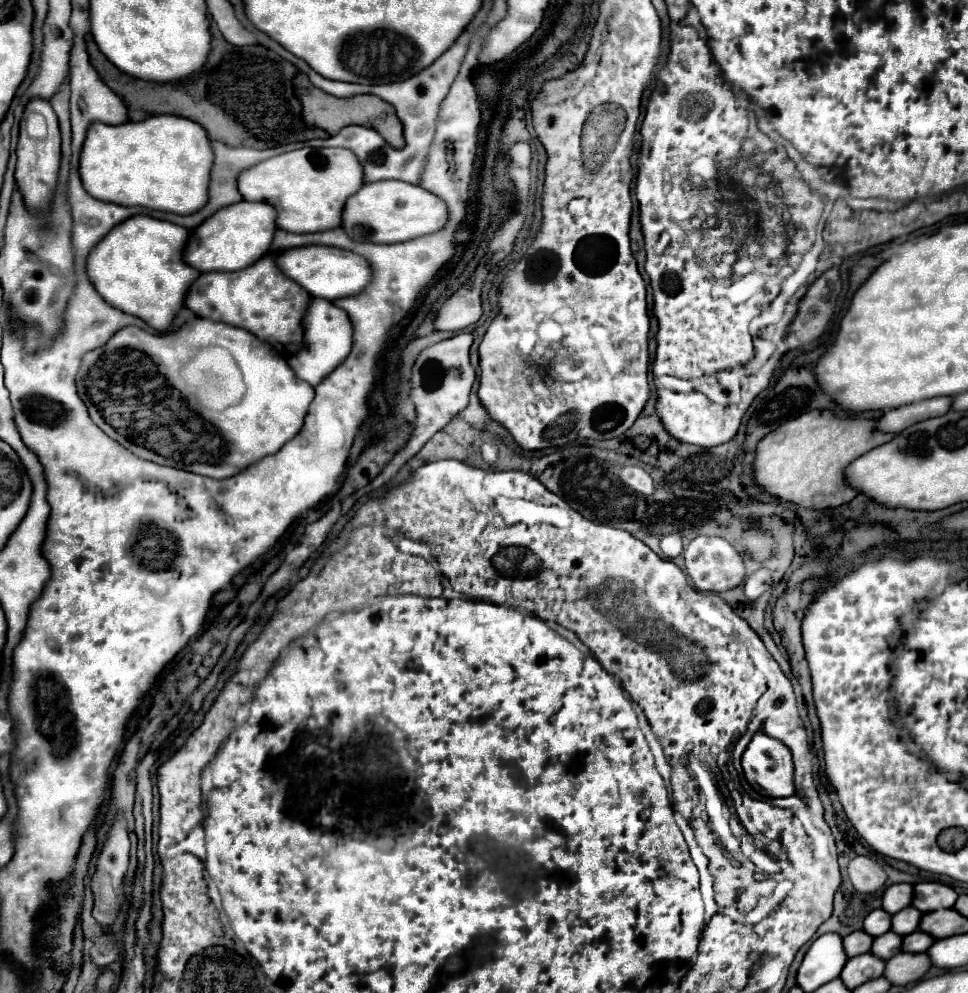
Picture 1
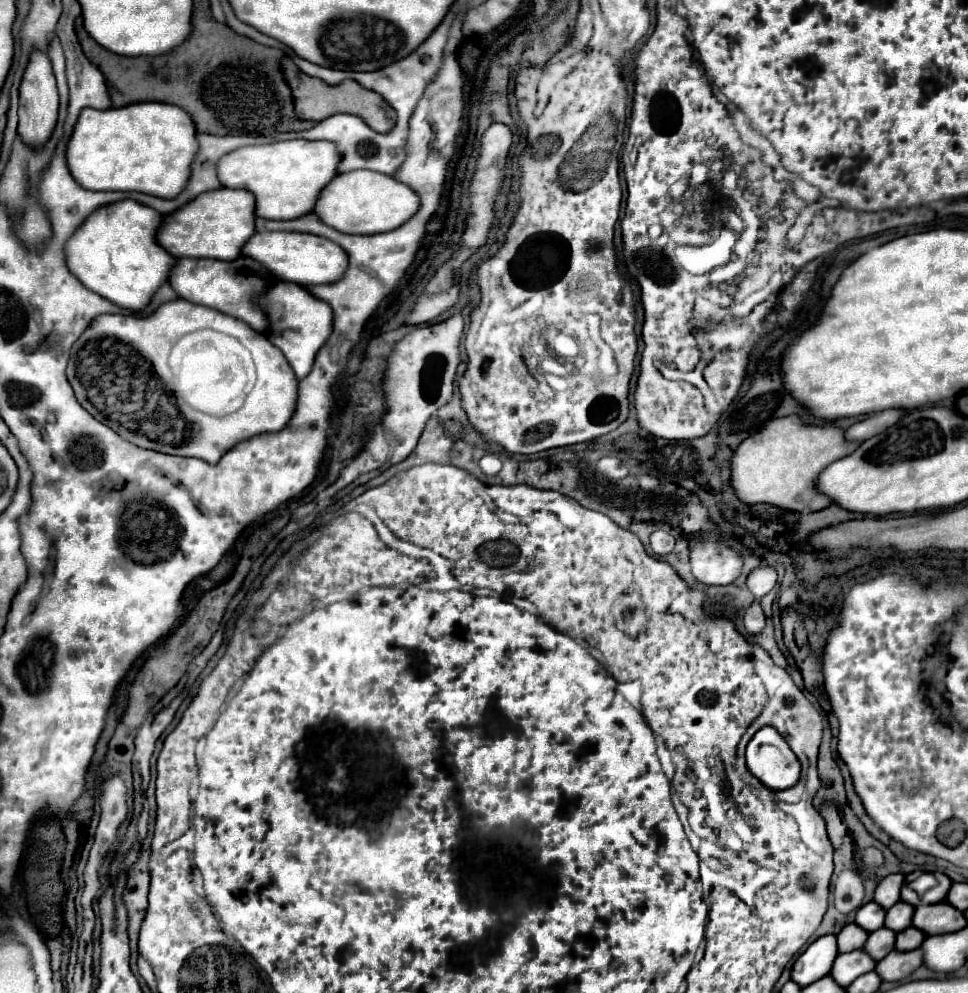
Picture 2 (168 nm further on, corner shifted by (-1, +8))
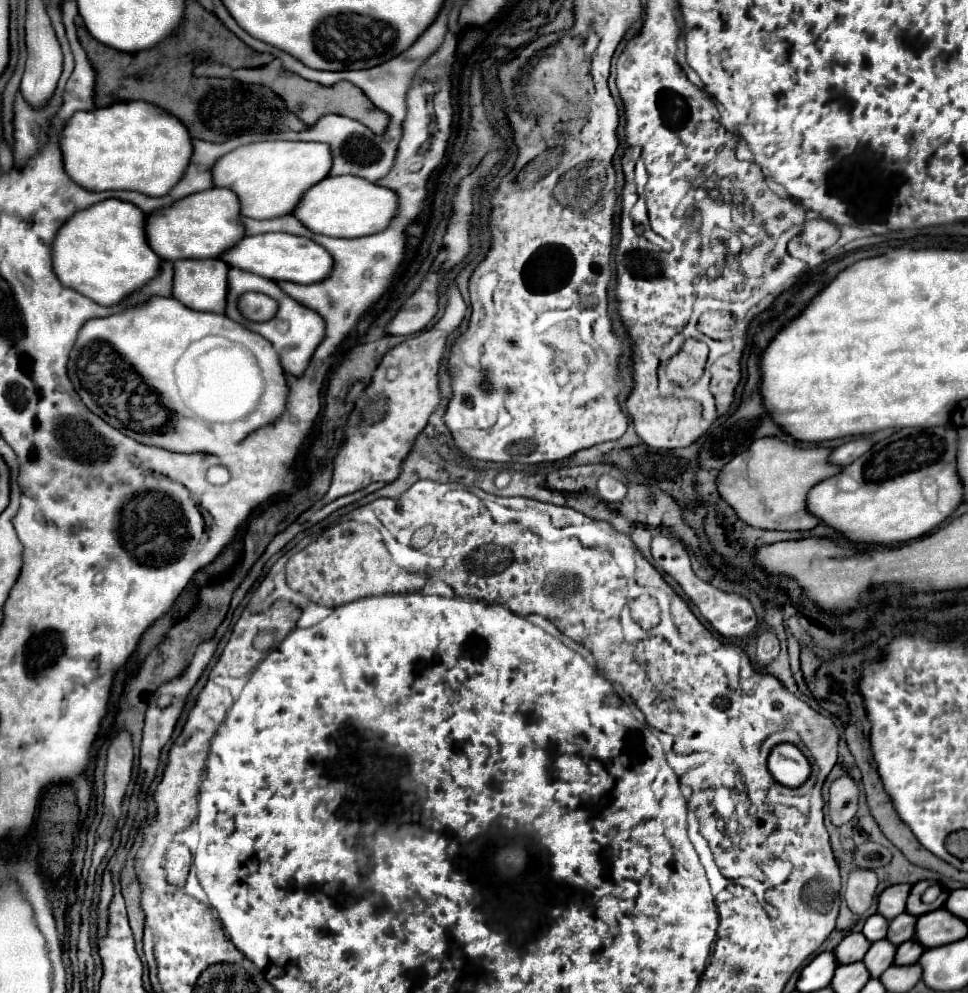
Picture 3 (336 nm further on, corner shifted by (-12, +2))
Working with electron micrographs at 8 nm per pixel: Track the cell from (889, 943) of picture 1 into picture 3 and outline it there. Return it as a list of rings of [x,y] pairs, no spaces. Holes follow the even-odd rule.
[[[880,939],[872,943],[864,957],[864,965],[868,967],[872,977],[880,977],[890,965],[894,965],[894,955],[896,955],[896,945],[892,945],[888,939]]]

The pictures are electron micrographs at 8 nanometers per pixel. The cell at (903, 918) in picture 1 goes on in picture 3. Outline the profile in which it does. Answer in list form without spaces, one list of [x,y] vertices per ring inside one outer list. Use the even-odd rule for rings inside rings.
[[[900,913],[896,919],[890,921],[886,939],[892,941],[894,945],[900,945],[908,939],[914,939],[914,935],[916,935],[916,917],[912,917],[910,913]]]

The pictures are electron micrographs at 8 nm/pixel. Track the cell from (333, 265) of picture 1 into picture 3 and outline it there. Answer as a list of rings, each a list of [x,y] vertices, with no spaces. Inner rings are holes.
[[[264,233],[248,235],[240,241],[228,255],[222,255],[230,267],[242,267],[244,271],[256,273],[272,281],[292,281],[300,285],[320,283],[330,277],[334,269],[334,257],[318,243],[308,237],[298,237],[290,233]]]

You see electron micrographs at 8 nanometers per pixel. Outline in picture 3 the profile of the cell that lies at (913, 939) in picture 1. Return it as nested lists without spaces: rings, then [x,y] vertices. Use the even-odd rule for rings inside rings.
[[[906,941],[902,945],[898,945],[898,951],[896,951],[896,965],[912,965],[912,963],[918,963],[920,955],[924,953],[924,947],[918,943],[918,941]]]

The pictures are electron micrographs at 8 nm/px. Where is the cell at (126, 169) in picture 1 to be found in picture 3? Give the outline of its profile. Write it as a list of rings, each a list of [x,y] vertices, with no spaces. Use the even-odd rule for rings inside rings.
[[[114,103],[96,111],[74,113],[62,135],[64,167],[88,191],[138,191],[164,197],[184,177],[192,157],[188,127],[168,111],[144,103]]]

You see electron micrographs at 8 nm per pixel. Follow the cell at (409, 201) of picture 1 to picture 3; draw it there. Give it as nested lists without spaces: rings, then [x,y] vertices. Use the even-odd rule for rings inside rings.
[[[342,175],[328,177],[320,181],[308,195],[304,195],[304,203],[296,207],[296,217],[310,229],[328,237],[368,237],[378,231],[384,231],[398,213],[398,195],[392,189],[380,187],[372,181]]]

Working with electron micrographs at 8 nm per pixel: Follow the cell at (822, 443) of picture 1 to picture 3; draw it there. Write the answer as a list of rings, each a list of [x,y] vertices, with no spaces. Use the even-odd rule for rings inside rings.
[[[778,437],[756,439],[748,451],[736,455],[718,475],[718,491],[722,499],[734,507],[736,515],[752,527],[760,529],[782,529],[782,531],[804,531],[820,523],[808,511],[808,491],[842,471],[840,465],[830,463],[830,447],[796,447]]]

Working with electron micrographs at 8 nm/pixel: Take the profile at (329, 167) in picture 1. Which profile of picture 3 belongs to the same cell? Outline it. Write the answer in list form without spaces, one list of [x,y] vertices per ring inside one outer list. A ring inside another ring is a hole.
[[[262,141],[238,147],[216,161],[214,185],[234,191],[242,203],[242,215],[252,219],[276,219],[292,215],[304,193],[328,177],[332,151],[324,143]]]

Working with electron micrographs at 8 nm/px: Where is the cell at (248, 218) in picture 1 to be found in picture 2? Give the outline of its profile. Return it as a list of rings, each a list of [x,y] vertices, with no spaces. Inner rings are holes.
[[[213,189],[197,195],[181,209],[163,215],[157,231],[159,245],[173,257],[215,257],[221,261],[235,261],[241,247],[255,233],[255,199],[249,191]]]

